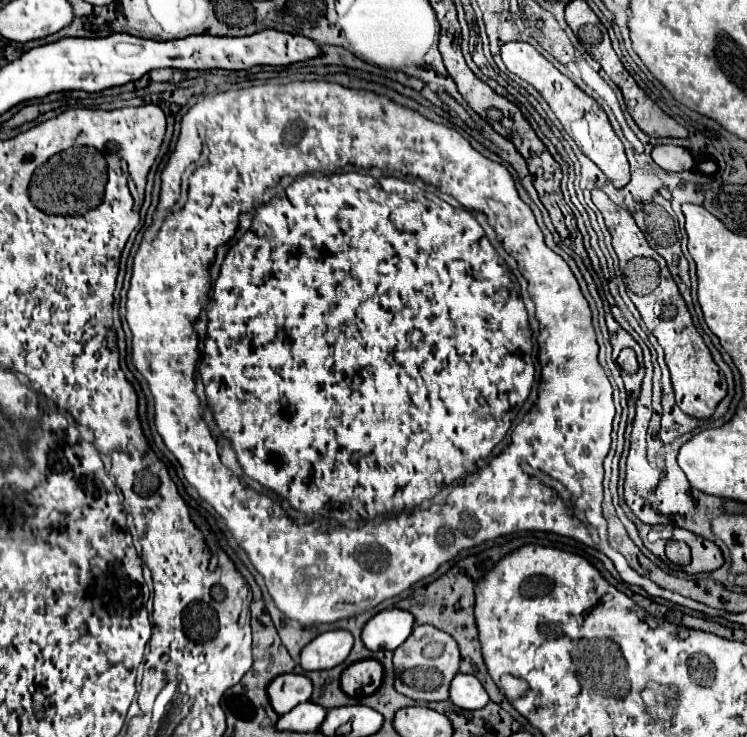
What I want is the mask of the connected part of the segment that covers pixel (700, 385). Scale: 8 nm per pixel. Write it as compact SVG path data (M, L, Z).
M674 288L674 300L664 300L668 298L668 294L660 298L656 292L650 292L646 296L638 296L630 292L630 298L636 304L644 324L656 336L658 344L666 352L666 364L670 368L674 396L680 410L692 418L712 416L718 402L726 396L726 378L724 378L724 372L718 368L718 364L712 360L712 354L706 348L696 326L692 324L692 316L678 288Z

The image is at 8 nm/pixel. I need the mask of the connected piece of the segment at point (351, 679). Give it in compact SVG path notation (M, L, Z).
M360 660L348 666L340 676L340 686L350 698L370 696L382 684L382 666L376 660Z

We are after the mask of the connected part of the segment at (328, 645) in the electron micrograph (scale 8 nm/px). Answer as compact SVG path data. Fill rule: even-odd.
M330 630L316 636L300 652L300 666L304 670L324 670L334 668L344 662L350 654L354 638L348 630Z

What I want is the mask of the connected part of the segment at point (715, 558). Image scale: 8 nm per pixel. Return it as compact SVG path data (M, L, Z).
M694 534L694 558L688 568L688 574L714 572L720 566L722 566L722 550L712 540Z

